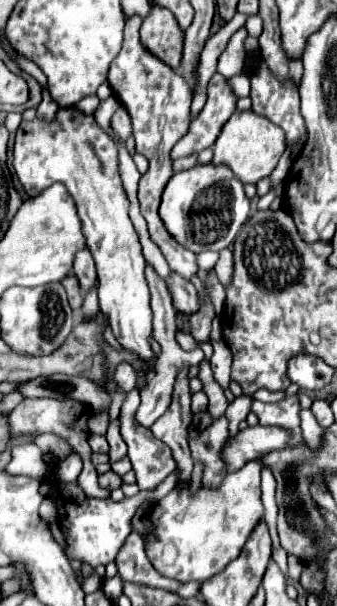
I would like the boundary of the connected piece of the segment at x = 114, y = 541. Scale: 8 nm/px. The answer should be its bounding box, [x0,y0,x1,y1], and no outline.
[51,480,159,566]

